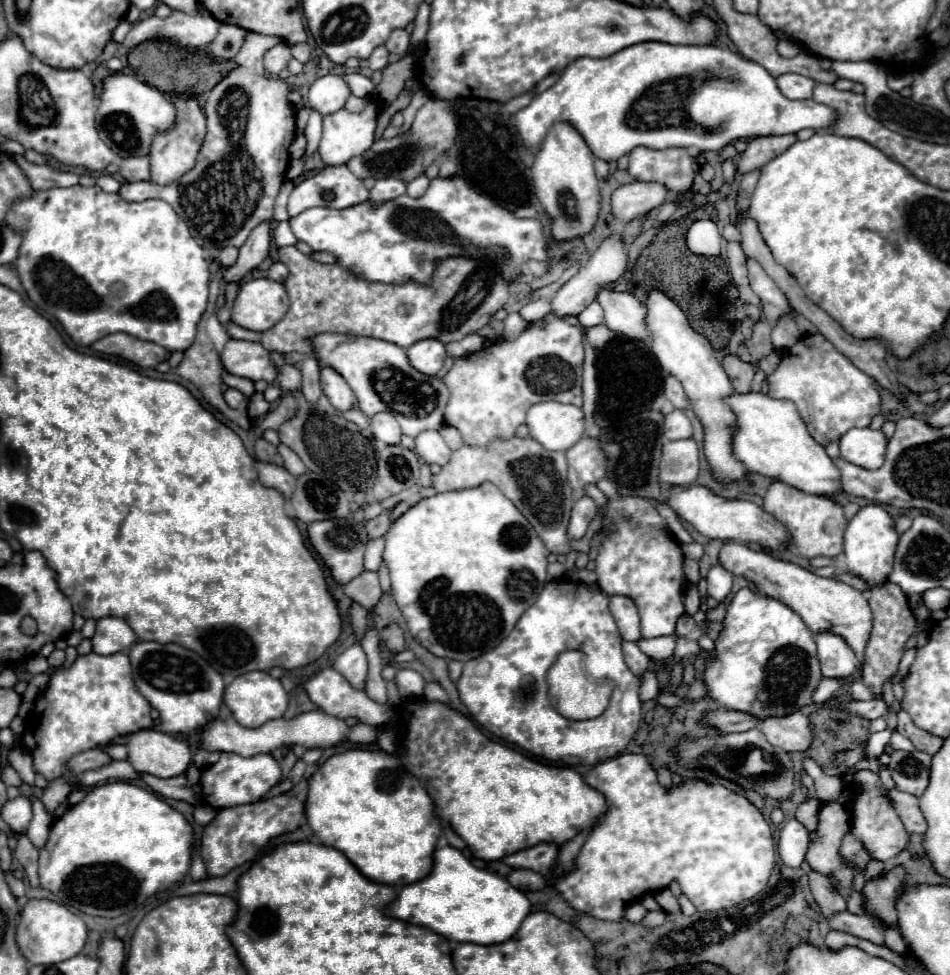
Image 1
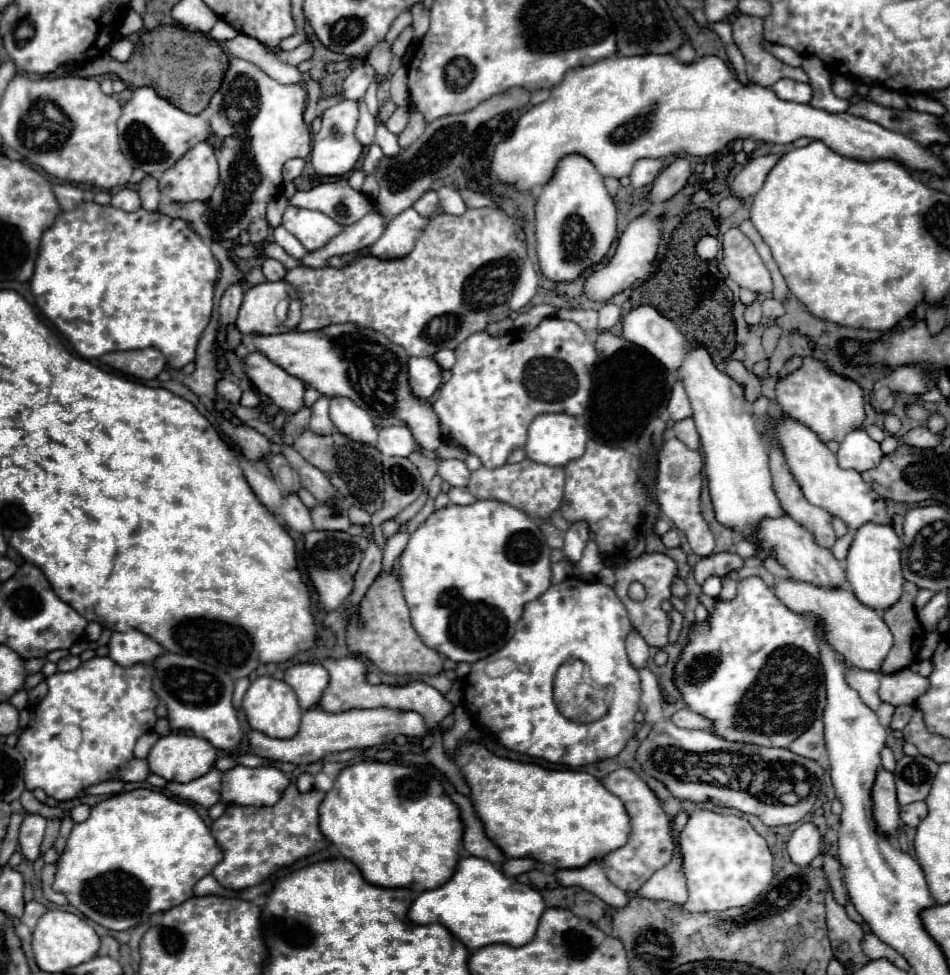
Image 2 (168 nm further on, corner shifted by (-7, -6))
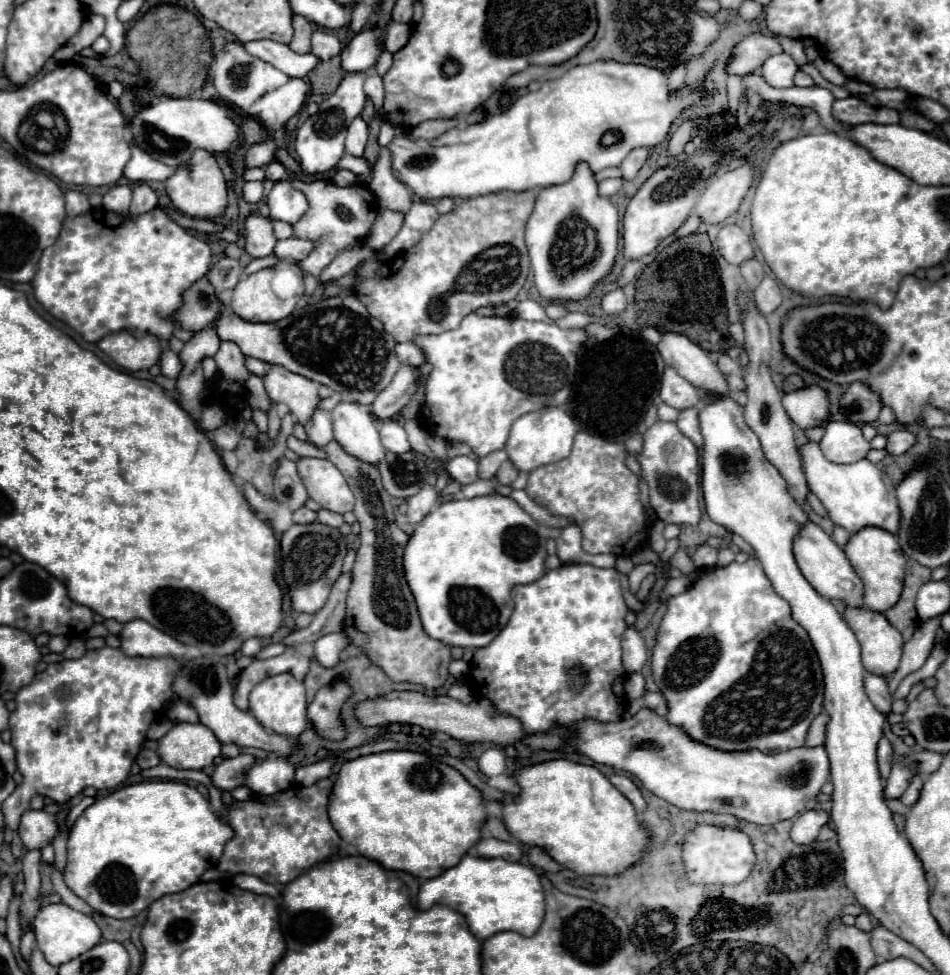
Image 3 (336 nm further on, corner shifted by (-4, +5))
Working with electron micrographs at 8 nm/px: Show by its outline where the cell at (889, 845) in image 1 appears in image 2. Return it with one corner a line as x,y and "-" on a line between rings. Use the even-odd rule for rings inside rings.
881,769
877,773
875,785
873,785
873,811
875,811
877,829
885,835
893,835
901,819
899,819
899,803
897,803
891,771

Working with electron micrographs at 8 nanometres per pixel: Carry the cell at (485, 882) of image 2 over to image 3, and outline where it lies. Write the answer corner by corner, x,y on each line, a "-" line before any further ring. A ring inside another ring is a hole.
466,854
454,868
420,886
418,908
428,910
434,904
460,912
466,918
470,932
480,940
504,930
532,936
544,918
544,890
532,866
472,854

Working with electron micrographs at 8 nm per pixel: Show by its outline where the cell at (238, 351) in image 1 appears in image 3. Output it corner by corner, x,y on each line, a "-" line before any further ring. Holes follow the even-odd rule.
270,366
270,370
262,376
262,382
272,402
284,402
290,406
290,412
300,420
300,424
310,420
320,400
318,382
294,374
284,366

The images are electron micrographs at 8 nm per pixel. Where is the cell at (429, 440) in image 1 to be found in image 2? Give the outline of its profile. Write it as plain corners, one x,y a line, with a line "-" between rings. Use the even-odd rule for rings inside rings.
447,459
441,461
437,473
451,485
451,487
465,487
467,479
471,475
471,471
467,469
467,465
459,459

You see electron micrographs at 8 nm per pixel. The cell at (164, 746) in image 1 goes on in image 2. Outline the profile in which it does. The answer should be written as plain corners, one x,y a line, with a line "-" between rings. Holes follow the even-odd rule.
171,733
161,737
149,751
149,767
167,781
189,783
205,775
217,761
217,749
195,735

